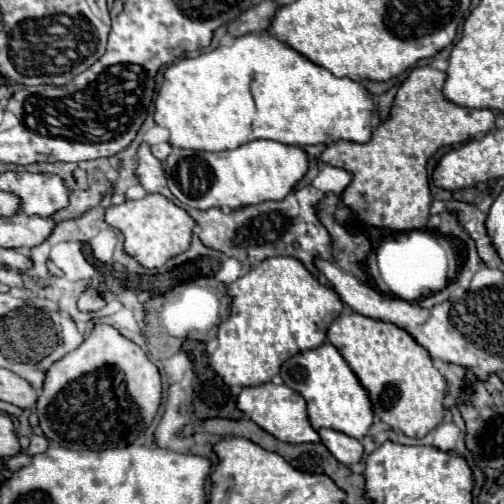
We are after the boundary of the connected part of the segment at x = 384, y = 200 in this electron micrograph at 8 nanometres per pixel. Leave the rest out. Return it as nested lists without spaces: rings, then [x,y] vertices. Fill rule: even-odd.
[[[431,66],[413,68],[393,98],[389,118],[375,128],[367,144],[335,142],[321,152],[321,160],[325,164],[353,174],[353,182],[343,190],[341,200],[347,208],[351,208],[353,218],[359,224],[387,228],[393,232],[423,230],[431,206],[425,168],[427,160],[441,146],[461,144],[495,128],[495,116],[489,110],[469,112],[467,108],[449,102],[441,94],[443,82],[445,72]],[[487,114],[491,114],[491,118]]]

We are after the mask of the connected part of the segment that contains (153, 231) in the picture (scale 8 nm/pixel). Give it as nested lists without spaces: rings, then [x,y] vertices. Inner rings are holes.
[[[149,194],[141,200],[109,206],[105,210],[105,222],[123,234],[125,254],[135,258],[143,268],[161,268],[169,258],[185,252],[195,230],[193,218],[161,194]]]

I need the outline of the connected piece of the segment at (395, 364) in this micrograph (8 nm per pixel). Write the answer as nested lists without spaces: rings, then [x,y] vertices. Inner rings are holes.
[[[351,312],[351,314],[343,314],[331,322],[331,326],[327,328],[327,340],[339,350],[339,354],[345,358],[345,362],[349,364],[353,374],[359,378],[361,386],[367,390],[371,406],[373,406],[373,414],[377,420],[381,420],[383,424],[387,424],[393,430],[395,428],[401,430],[409,438],[427,436],[443,420],[445,410],[443,410],[441,402],[445,396],[445,380],[443,380],[441,372],[433,368],[429,352],[425,352],[425,348],[421,348],[405,330],[401,330],[393,324],[385,324],[385,322]]]

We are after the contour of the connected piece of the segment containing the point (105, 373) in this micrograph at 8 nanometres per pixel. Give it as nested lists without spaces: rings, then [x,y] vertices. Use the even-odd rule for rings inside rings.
[[[95,324],[85,342],[45,374],[37,400],[39,426],[51,444],[69,450],[107,450],[135,442],[161,404],[161,376],[145,352],[113,326]]]

